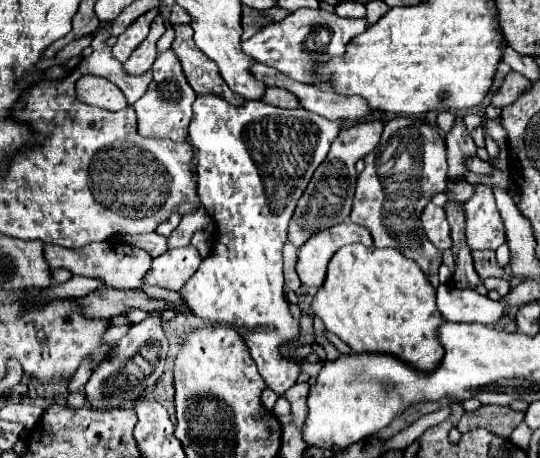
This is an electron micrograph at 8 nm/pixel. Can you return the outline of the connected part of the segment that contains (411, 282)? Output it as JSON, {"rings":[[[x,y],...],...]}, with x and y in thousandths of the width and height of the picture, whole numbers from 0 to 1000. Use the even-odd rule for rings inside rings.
{"rings":[[[648,533],[630,541],[607,581],[607,603],[578,655],[581,686],[600,703],[604,721],[622,729],[641,747],[652,769],[685,769],[685,773],[726,773],[756,799],[778,812],[800,812],[819,777],[822,755],[811,742],[811,716],[822,694],[807,672],[807,633],[793,620],[789,603],[778,594],[778,581],[767,568],[756,568],[748,555],[726,541],[678,541],[670,533]]]}

